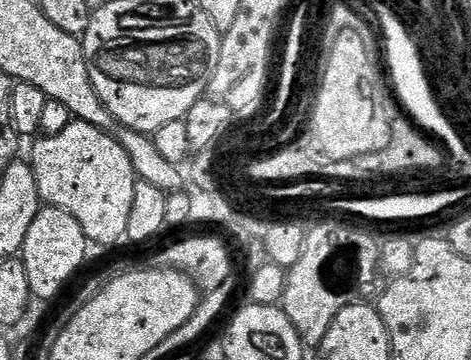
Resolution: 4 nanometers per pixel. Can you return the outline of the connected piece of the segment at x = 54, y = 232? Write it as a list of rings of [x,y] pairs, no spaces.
[[[54,206],[40,209],[27,231],[26,242],[19,255],[27,268],[27,284],[30,295],[37,298],[53,298],[73,277],[85,262],[87,239],[79,220]]]

